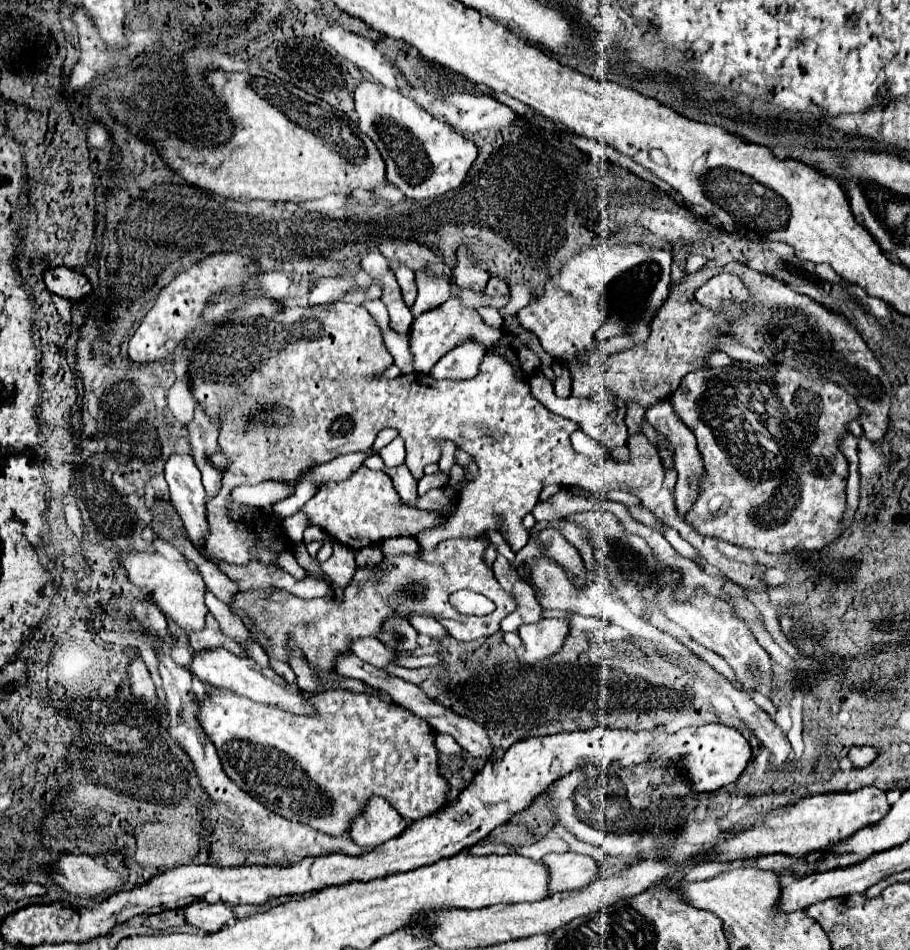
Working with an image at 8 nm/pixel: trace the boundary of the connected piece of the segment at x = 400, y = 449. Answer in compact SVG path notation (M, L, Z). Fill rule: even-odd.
M395 437L387 447L383 447L379 451L381 459L385 461L387 467L395 467L395 465L401 465L405 463L405 443L401 437Z

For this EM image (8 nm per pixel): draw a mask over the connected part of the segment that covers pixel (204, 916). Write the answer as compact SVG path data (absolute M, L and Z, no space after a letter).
M193 903L187 907L187 923L209 933L223 929L225 925L231 925L235 919L237 917L227 903Z

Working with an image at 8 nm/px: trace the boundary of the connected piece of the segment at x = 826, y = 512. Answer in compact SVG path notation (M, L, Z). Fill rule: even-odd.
M737 363L723 369L693 371L683 379L683 389L673 393L671 405L677 417L697 437L697 449L705 471L699 483L695 507L685 516L696 531L739 547L761 549L767 553L819 551L843 533L849 465L837 443L841 435L847 433L845 423L857 419L859 407L855 397L839 385L821 377L817 383L819 381L821 387L815 385L815 381L797 375L795 369L775 363L767 369L751 367L751 371Z

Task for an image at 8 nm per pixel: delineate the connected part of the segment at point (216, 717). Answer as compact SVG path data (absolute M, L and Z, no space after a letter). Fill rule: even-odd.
M219 691L219 695L213 695L213 697L207 697L205 701L199 701L199 721L207 733L207 737L211 737L211 741L215 743L217 747L217 753L219 753L219 759L223 763L223 769L227 773L227 777L231 781L235 781L235 785L239 789L243 789L245 793L249 793L253 799L257 799L261 805L265 805L267 809L271 809L273 813L281 815L281 817L287 817L289 821L299 821L299 823L305 823L305 825L311 825L313 829L321 831L321 833L327 833L327 835L343 835L345 831L349 831L351 823L355 817L359 817L367 805L367 801L377 795L377 797L383 797L385 801L389 801L389 805L393 805L393 809L405 817L405 819L423 819L427 815L433 815L437 813L439 809L445 807L445 797L447 797L447 791L449 791L449 783L447 779L439 773L439 765L437 765L437 749L435 749L435 743L433 743L433 731L429 727L429 723L421 717L417 717L415 713L411 713L409 709L403 709L399 705L387 705L383 703L381 699L377 697L371 697L371 695L355 695L355 693L347 693L347 691L325 691L325 693L319 693L319 695L309 695L309 693L303 693L307 699L313 701L313 705L317 707L317 715L315 717L297 717L297 715L291 715L291 713L285 713L281 709L273 709L269 705L263 705L263 703L255 703L251 699L245 699L245 697L239 697L231 691Z

